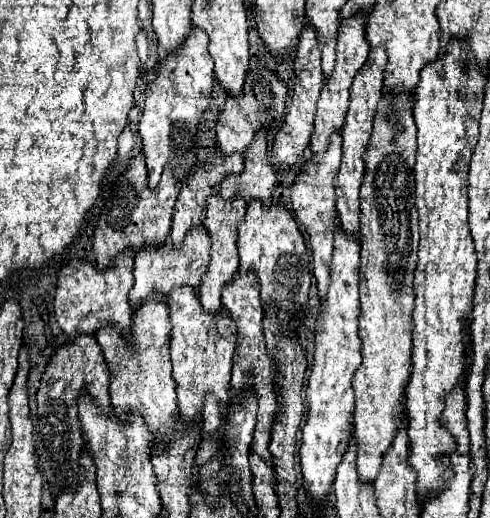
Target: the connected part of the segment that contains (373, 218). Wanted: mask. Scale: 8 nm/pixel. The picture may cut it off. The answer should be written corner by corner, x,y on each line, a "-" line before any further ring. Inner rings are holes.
381,94
377,112
373,118
373,132
369,146
365,148
365,176
361,184
361,272
359,272
359,338
361,338
361,366
353,376
355,390
355,434
357,434
357,470
361,480
373,482
379,474
383,452
391,446
399,428
399,412
403,410
403,392
411,372
411,348
413,348
413,272
417,266
417,244
419,226
415,210
415,122
413,122
413,100
409,96

